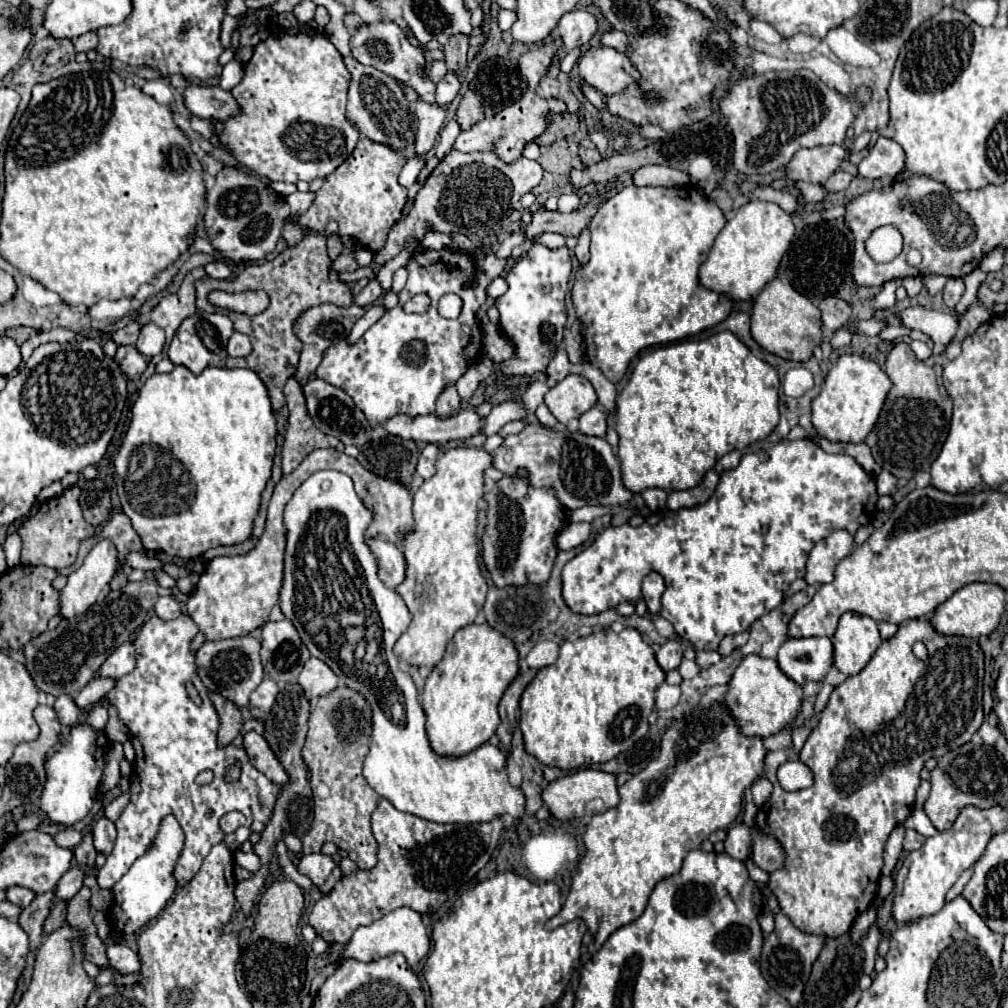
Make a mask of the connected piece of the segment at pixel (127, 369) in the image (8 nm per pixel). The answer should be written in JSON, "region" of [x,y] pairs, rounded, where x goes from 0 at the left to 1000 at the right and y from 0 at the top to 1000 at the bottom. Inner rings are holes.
{"region":[[[120,342],[114,350],[114,358],[118,360],[120,368],[126,372],[126,374],[138,374],[142,370],[142,366],[146,364],[146,358],[144,354],[132,344],[132,342]]]}

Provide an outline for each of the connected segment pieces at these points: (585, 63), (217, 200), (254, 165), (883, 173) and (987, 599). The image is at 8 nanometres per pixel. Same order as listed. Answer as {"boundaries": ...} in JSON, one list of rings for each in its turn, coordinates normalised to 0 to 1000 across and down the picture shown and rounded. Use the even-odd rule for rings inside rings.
{"boundaries":[[[[608,47],[582,49],[572,61],[572,70],[576,78],[598,94],[616,92],[622,84],[634,80],[634,72],[628,68],[624,57]]],[[[221,166],[215,172],[211,186],[205,189],[203,227],[211,245],[231,259],[263,257],[273,247],[285,215],[287,203],[283,201],[283,195],[273,191],[267,184],[241,174],[233,166]]],[[[271,27],[267,29],[267,37],[253,45],[251,59],[243,63],[243,76],[239,82],[229,88],[239,104],[239,114],[223,122],[219,140],[233,150],[235,160],[269,180],[309,182],[314,176],[324,176],[350,152],[356,140],[356,130],[342,116],[346,80],[348,72],[344,70],[338,53],[322,35],[287,35],[277,27]]],[[[872,136],[864,152],[850,164],[852,174],[860,178],[888,176],[898,168],[898,150],[884,138]]],[[[961,578],[947,586],[936,600],[930,602],[928,610],[924,612],[926,622],[934,630],[953,630],[953,632],[963,632],[971,634],[973,630],[983,630],[991,616],[993,610],[997,608],[997,584],[987,580],[987,578]]]]}

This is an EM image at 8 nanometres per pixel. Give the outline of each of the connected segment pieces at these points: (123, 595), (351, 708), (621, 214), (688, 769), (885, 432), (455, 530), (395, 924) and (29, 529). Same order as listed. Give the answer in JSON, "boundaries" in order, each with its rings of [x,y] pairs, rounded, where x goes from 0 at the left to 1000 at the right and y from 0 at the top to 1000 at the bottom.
{"boundaries":[[[[152,574],[140,578],[126,578],[124,582],[110,586],[106,596],[94,598],[80,612],[63,614],[55,626],[45,626],[43,630],[31,634],[25,642],[25,660],[35,676],[35,680],[55,691],[66,688],[76,689],[98,666],[102,656],[124,636],[130,636],[130,630],[136,622],[142,620],[148,604],[152,604],[158,592],[158,580]]],[[[334,682],[324,691],[314,693],[307,709],[307,725],[301,739],[301,755],[309,765],[313,789],[313,813],[307,826],[299,832],[301,846],[316,846],[322,834],[344,844],[356,862],[368,862],[374,856],[374,836],[368,824],[368,807],[376,797],[376,787],[366,781],[358,761],[366,745],[368,703],[364,695],[344,684]]],[[[624,184],[606,195],[590,211],[586,229],[586,257],[578,267],[570,271],[568,301],[572,316],[576,313],[582,356],[594,364],[598,372],[612,380],[622,360],[640,344],[662,342],[680,334],[693,332],[721,316],[727,309],[727,297],[723,293],[699,287],[693,281],[695,255],[701,255],[709,235],[719,225],[719,215],[711,203],[707,203],[697,191],[686,184],[678,186],[630,186]]],[[[717,695],[699,703],[689,701],[676,713],[670,713],[658,729],[654,751],[646,755],[634,769],[628,769],[620,779],[614,781],[616,795],[610,803],[604,803],[598,809],[598,816],[582,818],[578,828],[582,846],[568,866],[566,884],[557,906],[547,910],[541,920],[551,922],[568,912],[578,912],[588,926],[584,945],[592,945],[608,924],[630,914],[638,906],[652,874],[674,866],[684,844],[693,842],[707,824],[721,822],[733,811],[737,803],[737,787],[753,771],[757,771],[761,747],[763,745],[755,731],[739,731],[735,727],[733,717]]],[[[888,342],[878,358],[878,370],[886,378],[870,422],[860,432],[858,439],[864,443],[868,457],[884,467],[888,473],[906,475],[910,467],[922,467],[930,455],[943,422],[943,394],[936,384],[932,366],[912,358],[902,342]]],[[[465,441],[445,445],[436,453],[434,469],[410,491],[412,525],[400,539],[404,574],[392,584],[404,598],[410,616],[390,642],[396,654],[408,660],[434,660],[449,628],[469,618],[481,598],[483,576],[473,559],[473,499],[479,495],[479,469],[487,459],[489,451],[481,445]]],[[[398,900],[398,902],[384,906],[382,910],[374,912],[368,918],[356,920],[350,926],[348,934],[344,936],[340,949],[342,951],[356,951],[360,955],[368,955],[368,951],[380,951],[380,949],[390,947],[390,945],[400,945],[404,949],[404,955],[408,959],[412,959],[426,945],[426,938],[428,938],[428,934],[426,934],[422,918],[418,914],[418,908],[410,902],[406,902],[406,900]]],[[[78,483],[64,485],[59,493],[45,497],[41,501],[41,505],[21,521],[19,531],[23,537],[23,545],[21,545],[21,559],[23,561],[45,561],[45,563],[61,564],[61,563],[68,563],[74,559],[76,545],[78,545],[80,537],[88,535],[90,529],[94,527],[92,521],[88,521],[82,515],[78,499],[79,491],[80,485]]]]}

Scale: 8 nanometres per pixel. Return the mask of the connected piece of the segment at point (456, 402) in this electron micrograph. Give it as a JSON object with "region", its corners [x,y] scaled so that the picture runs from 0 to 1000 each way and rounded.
{"region":[[[447,382],[447,384],[443,384],[443,386],[436,392],[434,410],[432,410],[432,412],[436,412],[438,416],[447,414],[447,412],[451,412],[451,408],[455,408],[455,404],[457,404],[457,396],[455,396],[455,392],[453,392],[453,388],[451,388],[451,382]]]}

